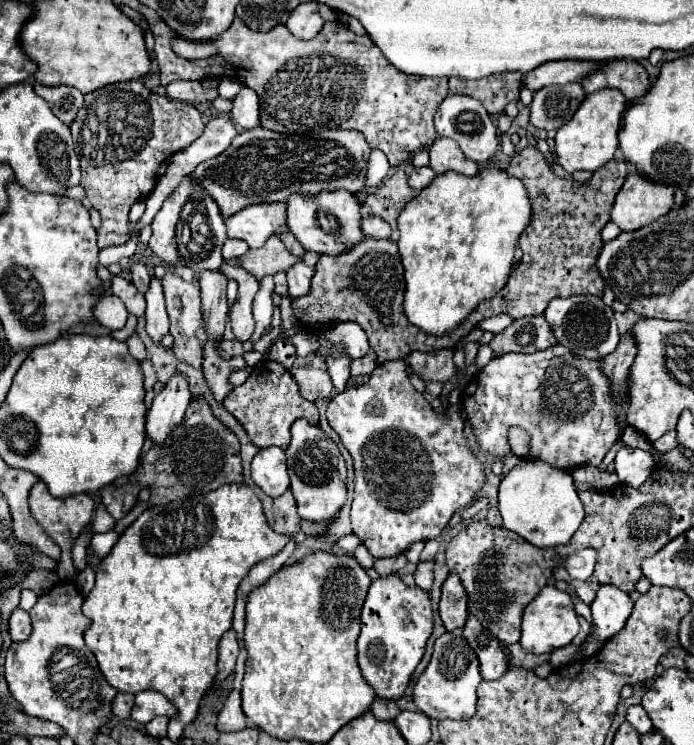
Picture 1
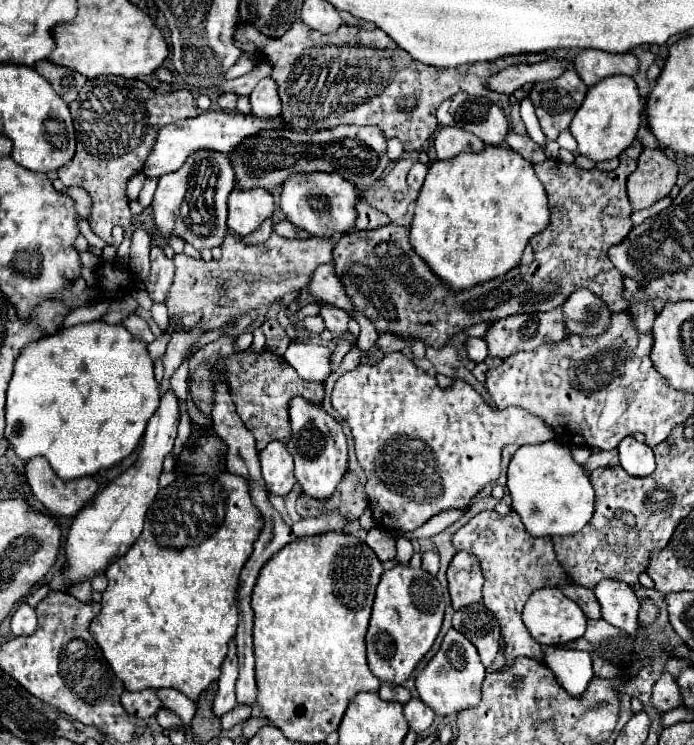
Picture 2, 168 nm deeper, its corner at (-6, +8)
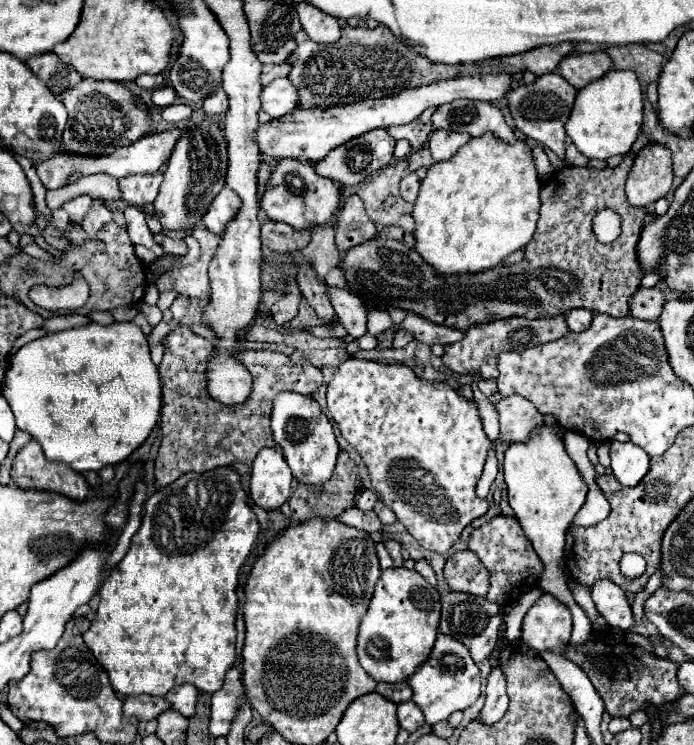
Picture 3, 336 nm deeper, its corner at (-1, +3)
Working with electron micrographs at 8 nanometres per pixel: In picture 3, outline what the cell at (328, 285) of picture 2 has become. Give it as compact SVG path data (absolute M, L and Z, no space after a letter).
M326 285L326 295L338 315L338 323L344 325L348 335L352 335L354 339L362 337L366 333L366 309L360 299L348 289L330 285Z

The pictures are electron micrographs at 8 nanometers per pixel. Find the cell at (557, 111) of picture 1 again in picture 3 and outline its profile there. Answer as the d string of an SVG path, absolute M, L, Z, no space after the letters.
M548 73L538 77L532 85L520 85L508 93L508 109L516 121L516 127L542 147L552 149L556 155L564 155L564 123L570 117L576 99L576 89L558 73Z

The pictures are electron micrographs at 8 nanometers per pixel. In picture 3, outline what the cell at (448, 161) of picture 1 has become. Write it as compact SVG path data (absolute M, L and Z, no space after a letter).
M434 131L428 147L434 157L434 161L446 161L450 159L464 143L470 141L468 133L452 133L452 131Z

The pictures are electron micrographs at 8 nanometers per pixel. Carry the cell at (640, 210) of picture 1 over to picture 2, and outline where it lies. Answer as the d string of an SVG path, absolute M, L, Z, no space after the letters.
M645 148L635 172L627 180L627 194L633 210L643 210L665 198L677 180L677 164L665 156L663 148Z

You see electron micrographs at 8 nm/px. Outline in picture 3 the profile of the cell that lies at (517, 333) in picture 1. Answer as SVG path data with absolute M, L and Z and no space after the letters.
M564 315L540 317L540 319L510 317L510 319L502 319L502 321L472 325L472 329L466 331L466 337L462 341L458 341L454 345L446 345L446 353L444 353L442 361L456 373L480 371L484 379L492 379L492 377L498 377L498 355L502 351L522 351L522 349L534 347L538 343L548 343L548 341L560 339L564 333L568 333Z

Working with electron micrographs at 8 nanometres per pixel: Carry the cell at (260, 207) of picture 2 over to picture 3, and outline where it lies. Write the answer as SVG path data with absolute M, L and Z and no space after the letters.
M224 187L216 199L212 201L208 213L204 215L204 225L206 229L210 229L216 235L222 235L228 221L232 221L232 217L236 217L236 213L240 211L240 197L238 193L232 193L232 189Z

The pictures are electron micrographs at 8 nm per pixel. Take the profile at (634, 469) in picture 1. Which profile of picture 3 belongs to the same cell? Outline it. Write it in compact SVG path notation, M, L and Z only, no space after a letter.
M612 441L610 459L612 459L610 467L612 467L614 477L626 487L638 485L638 481L648 473L650 457L642 447L638 447L632 441L628 441L628 443Z

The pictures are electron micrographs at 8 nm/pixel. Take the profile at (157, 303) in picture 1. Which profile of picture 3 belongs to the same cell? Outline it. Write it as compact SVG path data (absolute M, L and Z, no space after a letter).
M126 207L124 217L126 217L126 221L128 221L128 235L130 235L132 243L144 245L144 247L150 249L156 257L162 257L164 251L162 251L162 247L154 241L154 235L152 235L152 231L150 231L148 225L146 225L146 215L142 213L142 209L138 209L138 207Z

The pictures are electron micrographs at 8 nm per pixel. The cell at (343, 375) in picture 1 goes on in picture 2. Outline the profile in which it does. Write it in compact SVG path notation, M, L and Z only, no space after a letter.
M321 302L321 312L319 312L319 314L321 314L321 318L325 320L327 330L335 336L333 342L337 342L337 338L339 338L343 332L347 332L349 314L343 312L343 310L339 310L339 308L333 306L333 304L327 304L327 302Z

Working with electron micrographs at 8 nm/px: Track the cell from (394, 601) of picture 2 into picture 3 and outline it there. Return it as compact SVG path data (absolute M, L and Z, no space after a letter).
M406 567L384 569L360 625L356 649L360 665L376 681L396 683L408 679L428 659L438 637L438 623L440 595L436 587L428 585L424 577Z

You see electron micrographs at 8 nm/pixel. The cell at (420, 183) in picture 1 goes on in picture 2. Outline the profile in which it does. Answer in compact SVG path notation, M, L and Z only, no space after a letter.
M415 162L413 168L409 170L409 176L407 176L407 184L409 184L409 188L413 188L413 190L421 190L423 180L425 180L425 174L427 174L427 166L421 164L421 162Z

